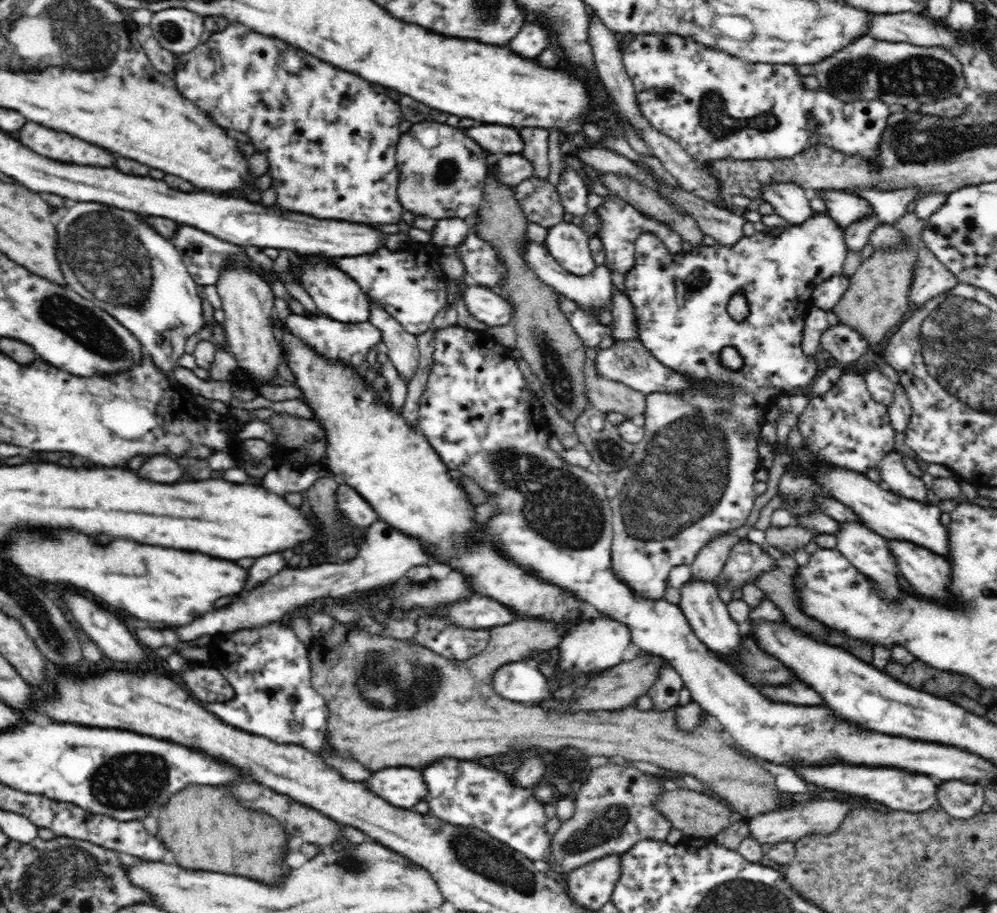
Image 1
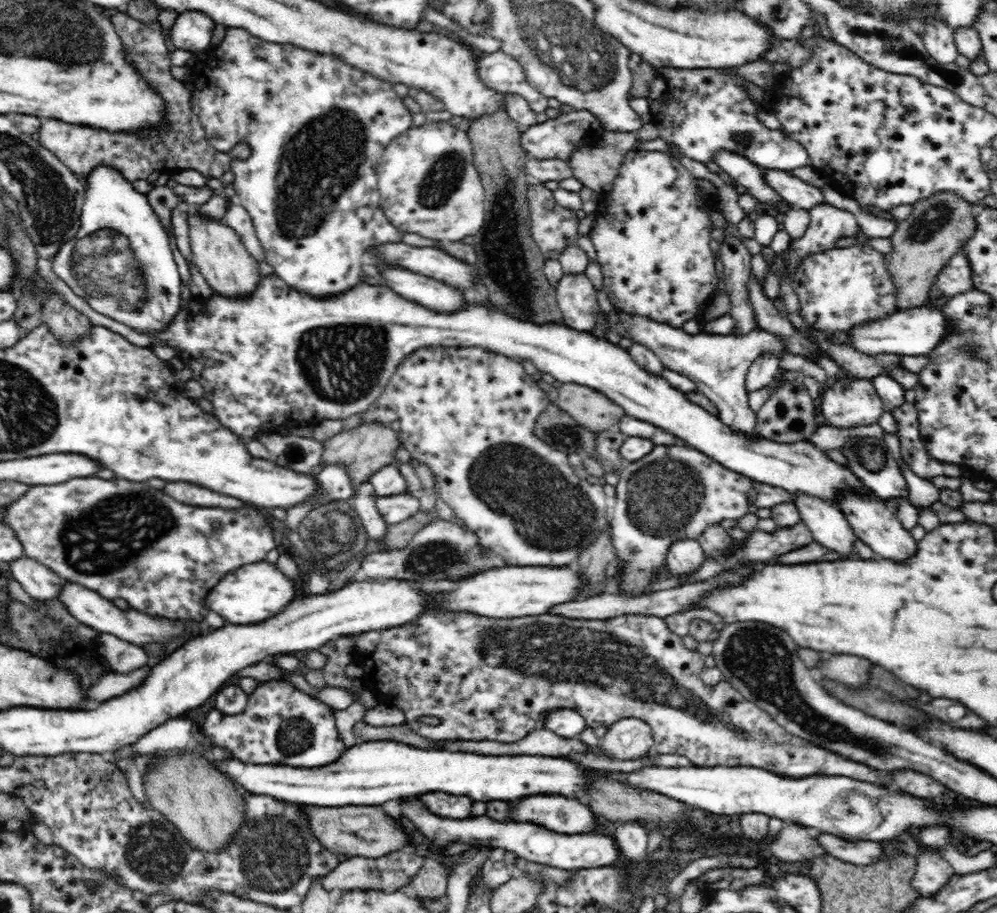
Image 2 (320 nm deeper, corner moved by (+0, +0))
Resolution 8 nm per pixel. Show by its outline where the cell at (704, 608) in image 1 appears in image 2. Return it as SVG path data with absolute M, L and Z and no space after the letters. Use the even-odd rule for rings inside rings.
M690 538L677 540L670 545L665 567L674 577L681 579L684 575L693 575L704 559L704 549L698 540Z

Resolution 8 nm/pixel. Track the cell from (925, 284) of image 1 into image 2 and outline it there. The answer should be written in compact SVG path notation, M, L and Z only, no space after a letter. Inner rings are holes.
M957 253L946 264L934 282L933 291L938 295L954 297L974 289L972 268L966 255Z

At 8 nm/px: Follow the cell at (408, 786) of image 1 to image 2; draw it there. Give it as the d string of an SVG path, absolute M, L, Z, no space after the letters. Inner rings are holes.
M444 792L420 794L418 799L433 814L454 820L468 819L473 803L469 796L454 796Z

